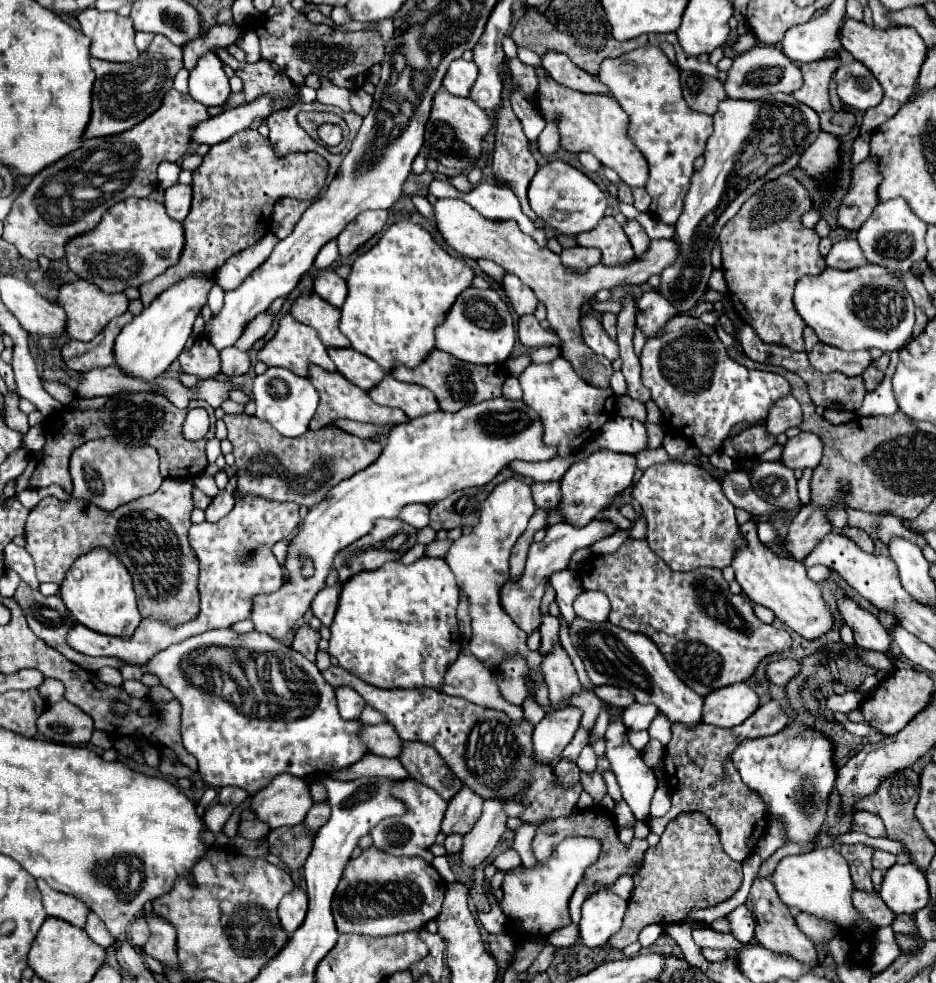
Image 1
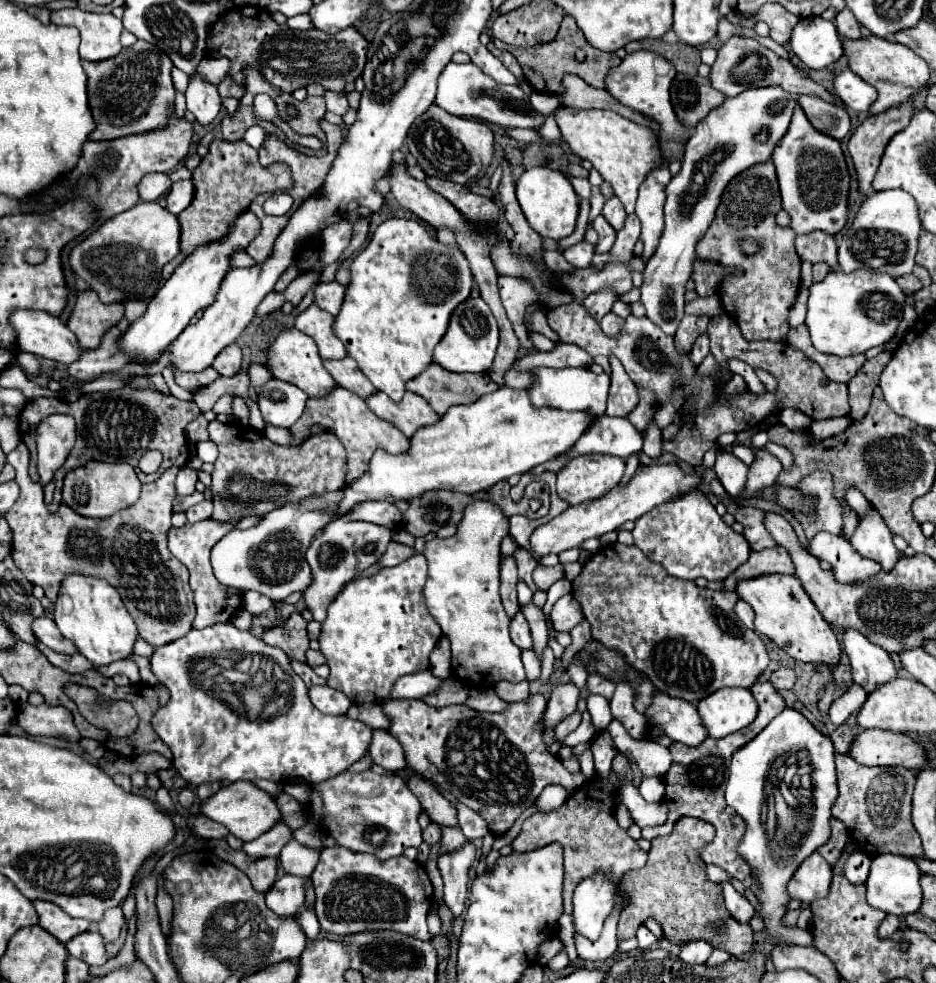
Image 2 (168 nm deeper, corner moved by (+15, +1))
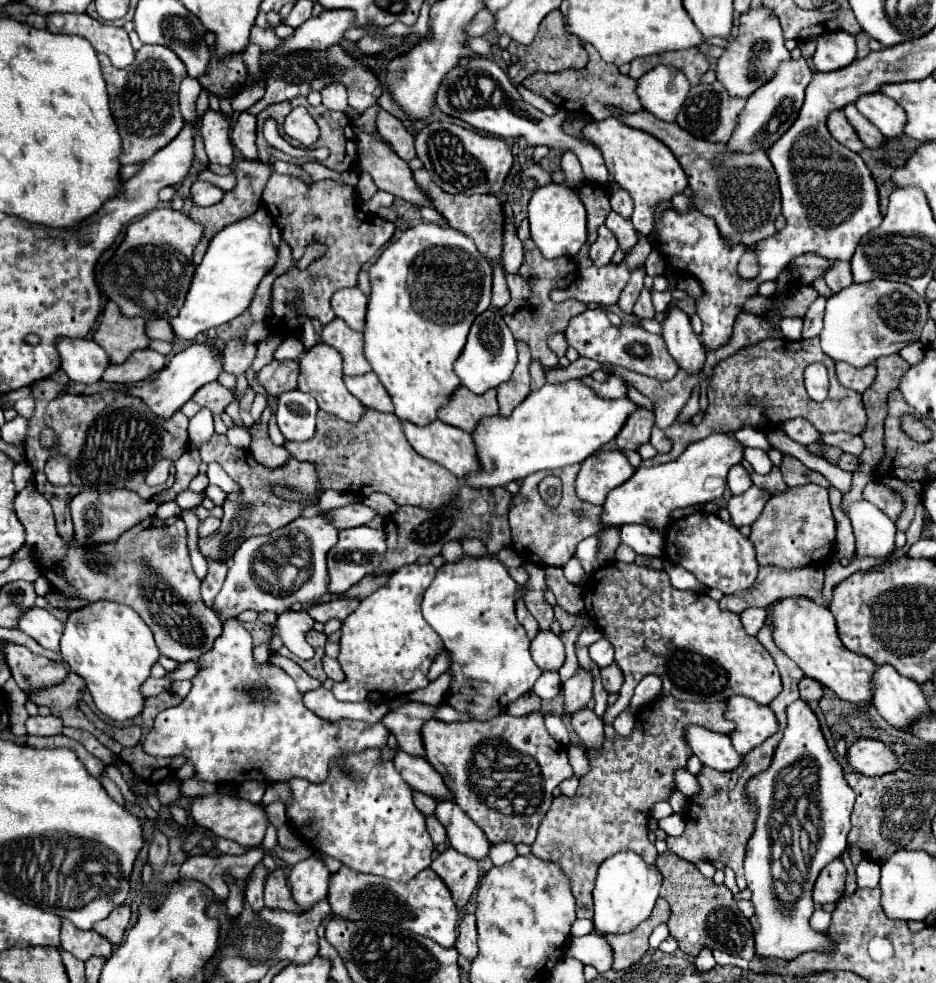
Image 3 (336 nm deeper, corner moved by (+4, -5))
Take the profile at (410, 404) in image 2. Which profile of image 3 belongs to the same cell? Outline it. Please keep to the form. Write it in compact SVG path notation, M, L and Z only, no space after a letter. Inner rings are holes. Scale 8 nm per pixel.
M436 419L434 423L426 425L426 427L418 427L412 425L410 421L402 421L404 425L404 433L408 443L414 447L416 453L420 453L422 457L442 465L444 469L448 469L450 473L454 473L458 479L464 479L466 475L470 475L472 471L480 469L480 463L476 461L476 445L472 443L472 435L466 431L460 431L452 425L444 425L440 419Z

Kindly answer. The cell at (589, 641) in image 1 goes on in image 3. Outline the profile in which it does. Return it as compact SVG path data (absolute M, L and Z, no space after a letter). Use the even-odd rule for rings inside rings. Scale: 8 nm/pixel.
M690 725L686 729L686 741L692 747L694 755L714 771L734 771L740 765L742 755L736 753L728 735L708 731L698 725Z

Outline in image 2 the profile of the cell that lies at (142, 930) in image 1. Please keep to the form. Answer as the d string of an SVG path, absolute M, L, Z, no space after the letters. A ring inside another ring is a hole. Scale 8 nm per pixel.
M115 907L105 913L101 923L97 923L97 931L103 935L105 941L117 941L123 925L125 925L125 917L121 913L121 907Z

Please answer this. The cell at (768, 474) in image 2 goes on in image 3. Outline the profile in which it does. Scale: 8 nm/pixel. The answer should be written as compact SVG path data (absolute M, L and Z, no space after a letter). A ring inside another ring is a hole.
M752 485L746 493L734 495L728 501L728 513L730 513L730 525L740 529L742 525L752 525L762 513L762 507L770 499L770 493Z

